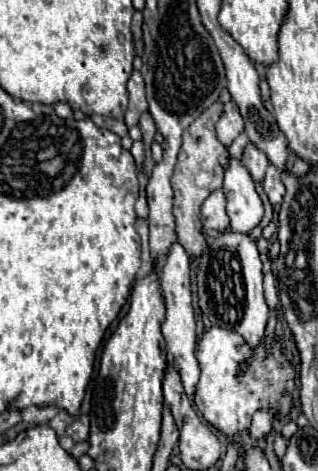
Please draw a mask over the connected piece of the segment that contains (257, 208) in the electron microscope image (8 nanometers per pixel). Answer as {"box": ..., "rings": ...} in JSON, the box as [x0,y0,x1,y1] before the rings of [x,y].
{"box":[224,156,264,232],"rings":[[[228,156],[224,170],[224,194],[226,194],[226,212],[230,216],[230,228],[234,232],[248,232],[258,226],[262,220],[264,208],[262,200],[254,190],[252,176],[244,168],[242,160]]]}

